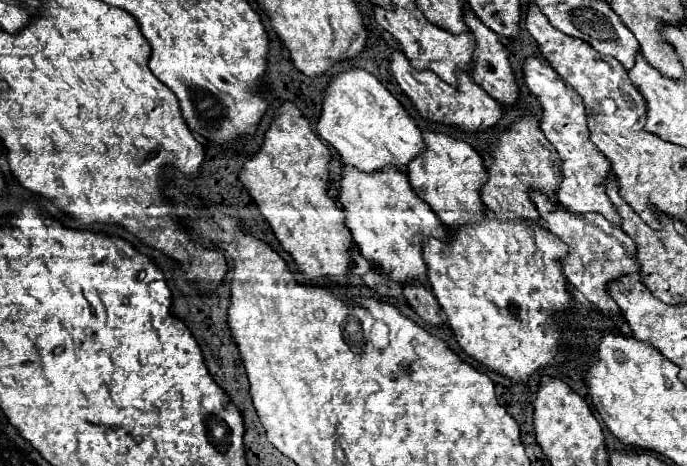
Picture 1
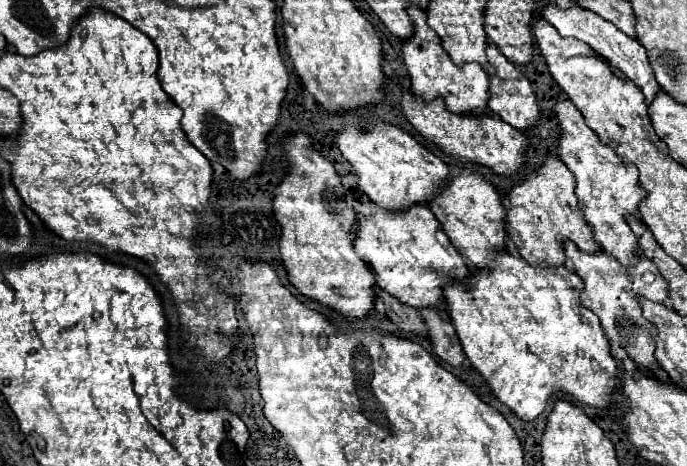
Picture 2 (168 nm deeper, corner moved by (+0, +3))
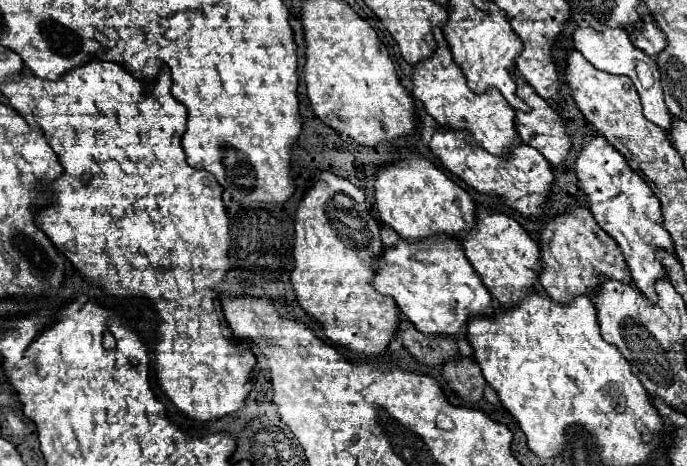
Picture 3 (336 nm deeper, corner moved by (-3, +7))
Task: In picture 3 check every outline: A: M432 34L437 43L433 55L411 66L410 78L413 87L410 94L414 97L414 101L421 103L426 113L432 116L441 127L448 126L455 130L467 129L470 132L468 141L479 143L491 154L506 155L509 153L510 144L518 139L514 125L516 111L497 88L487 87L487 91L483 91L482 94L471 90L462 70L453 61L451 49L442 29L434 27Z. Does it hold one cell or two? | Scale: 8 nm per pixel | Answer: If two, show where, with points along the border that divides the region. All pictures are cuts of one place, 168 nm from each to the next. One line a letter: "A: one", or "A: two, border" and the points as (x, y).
A: one

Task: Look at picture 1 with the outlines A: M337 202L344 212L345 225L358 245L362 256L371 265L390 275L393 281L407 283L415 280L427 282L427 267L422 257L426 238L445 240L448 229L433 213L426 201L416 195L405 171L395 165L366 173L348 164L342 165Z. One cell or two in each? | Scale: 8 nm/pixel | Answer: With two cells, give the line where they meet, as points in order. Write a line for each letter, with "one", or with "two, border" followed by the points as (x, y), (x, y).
A: one

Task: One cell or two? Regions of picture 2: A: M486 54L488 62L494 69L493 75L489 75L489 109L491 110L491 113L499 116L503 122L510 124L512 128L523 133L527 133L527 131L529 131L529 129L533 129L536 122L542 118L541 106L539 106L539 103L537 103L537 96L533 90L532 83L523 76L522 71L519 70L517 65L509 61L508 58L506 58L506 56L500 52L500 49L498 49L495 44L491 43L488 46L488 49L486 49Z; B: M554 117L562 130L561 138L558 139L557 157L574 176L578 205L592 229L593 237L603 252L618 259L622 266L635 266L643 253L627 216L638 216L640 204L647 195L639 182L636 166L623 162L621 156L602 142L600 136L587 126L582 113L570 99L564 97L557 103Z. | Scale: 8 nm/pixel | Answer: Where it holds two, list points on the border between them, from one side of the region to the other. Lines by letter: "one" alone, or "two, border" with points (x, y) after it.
A: one
B: one

